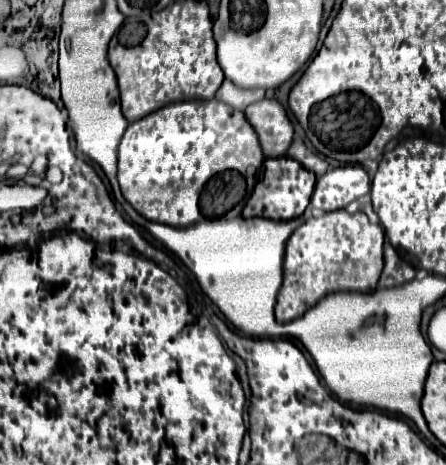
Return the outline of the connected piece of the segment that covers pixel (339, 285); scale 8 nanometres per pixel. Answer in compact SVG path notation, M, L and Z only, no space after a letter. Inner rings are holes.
M336 210L298 226L284 250L284 282L276 304L276 320L290 322L300 318L330 292L376 290L382 272L382 242L384 230L380 224L370 224L364 212L348 214L346 210Z

